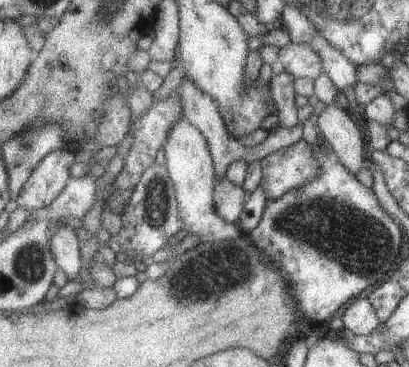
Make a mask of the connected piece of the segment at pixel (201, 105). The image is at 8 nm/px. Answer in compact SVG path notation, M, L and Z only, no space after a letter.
M182 68L181 71L183 73L183 83L178 92L182 95L182 100L184 100L185 116L206 134L208 142L211 143L218 178L227 176L230 166L232 166L236 160L246 159L250 163L254 160L263 161L267 156L270 156L279 150L287 149L288 147L291 147L292 144L295 145L304 138L304 125L298 125L294 128L276 129L276 132L272 131L262 143L254 146L245 146L240 139L232 136L227 125L227 120L224 118L222 110L220 110L220 104L212 98L212 94L204 92L202 88L198 88L198 86L194 84L194 80L190 80L188 74Z

